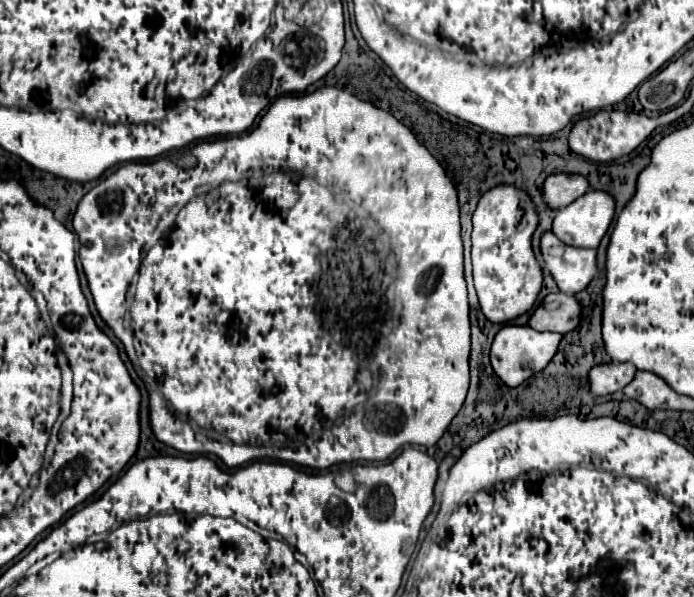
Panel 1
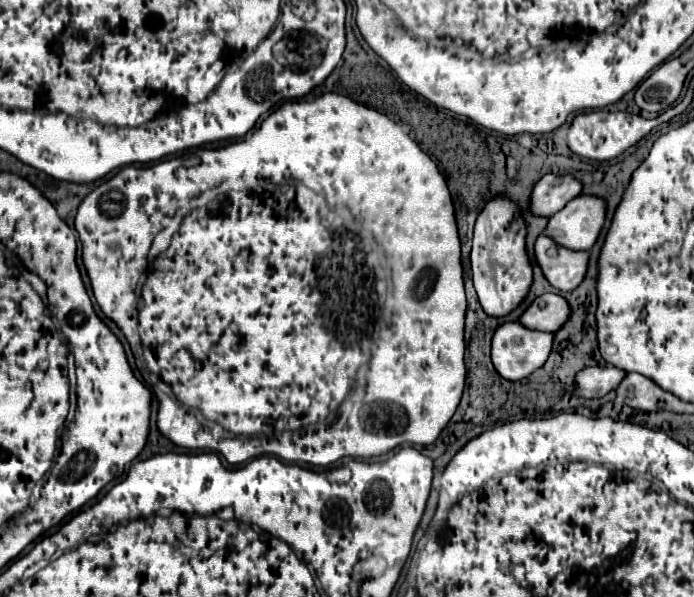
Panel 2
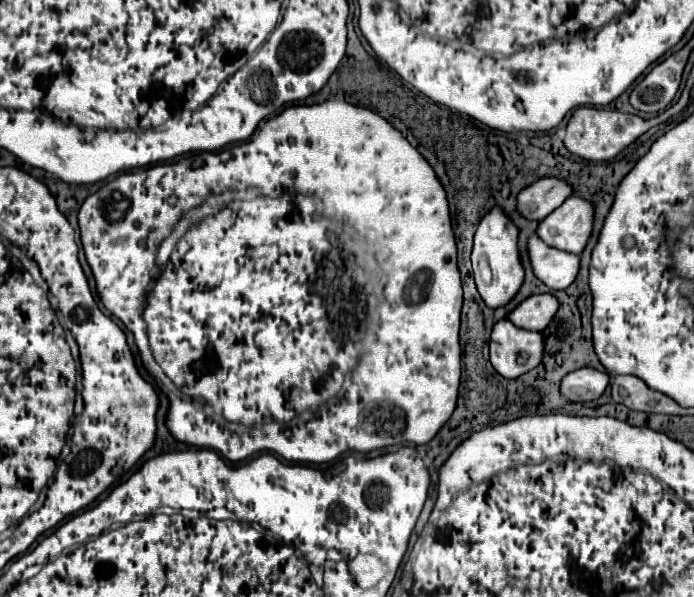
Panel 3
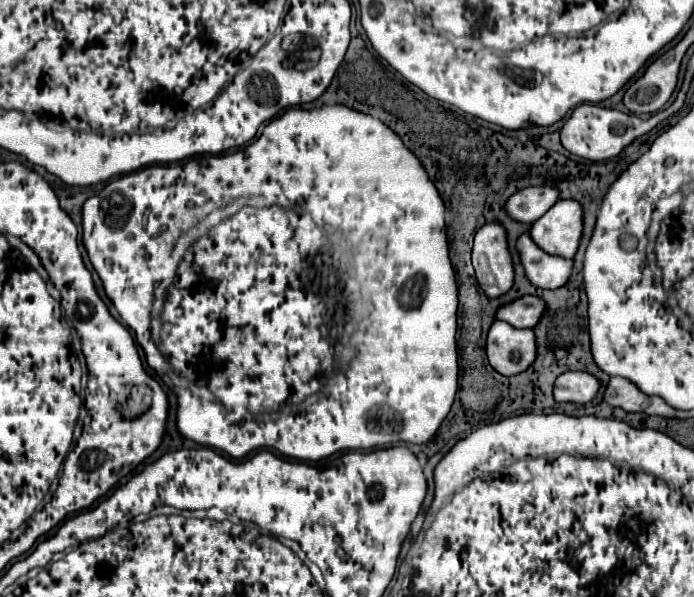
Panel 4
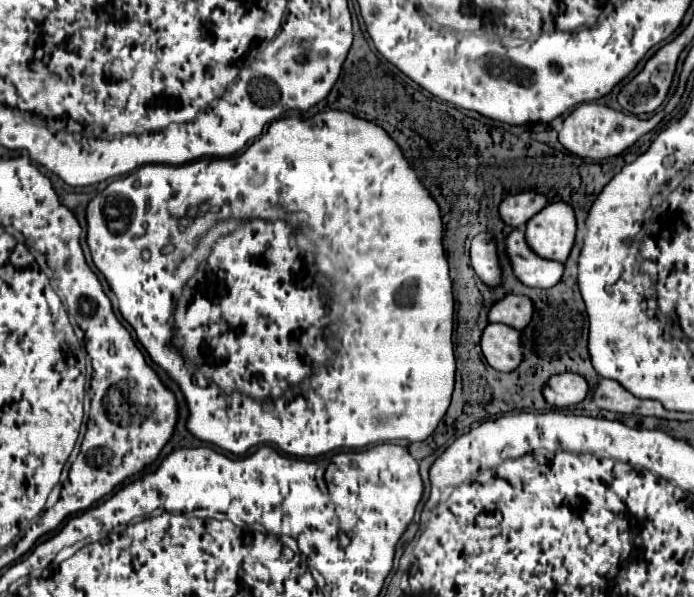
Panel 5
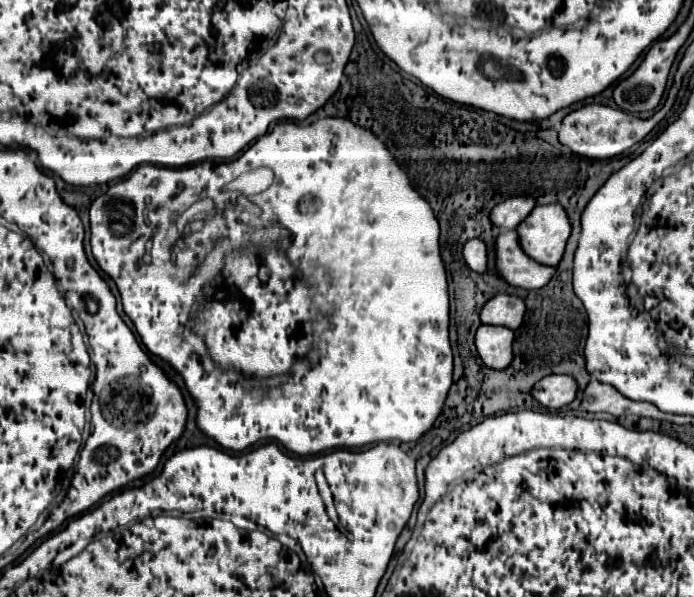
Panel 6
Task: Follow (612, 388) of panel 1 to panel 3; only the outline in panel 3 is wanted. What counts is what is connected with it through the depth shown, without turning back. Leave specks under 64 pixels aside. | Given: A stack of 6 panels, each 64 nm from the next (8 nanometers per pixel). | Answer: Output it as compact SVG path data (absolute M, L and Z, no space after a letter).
M580 368L568 374L562 382L562 394L572 402L596 400L604 394L612 380L612 374L594 368Z

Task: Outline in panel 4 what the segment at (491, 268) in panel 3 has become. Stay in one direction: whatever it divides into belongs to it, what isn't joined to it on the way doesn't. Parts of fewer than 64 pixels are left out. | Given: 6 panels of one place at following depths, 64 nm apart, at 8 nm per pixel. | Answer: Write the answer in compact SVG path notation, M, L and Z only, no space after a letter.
M486 222L476 232L472 264L478 286L490 300L504 296L514 286L514 264L502 224Z

